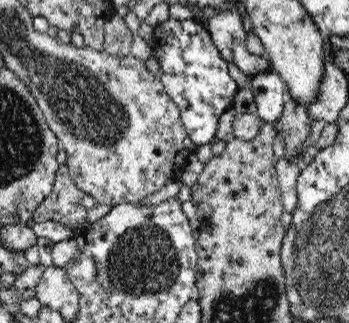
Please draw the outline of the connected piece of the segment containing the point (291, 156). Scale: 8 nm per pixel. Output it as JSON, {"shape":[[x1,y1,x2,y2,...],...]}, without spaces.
{"shape":[[287,95,283,99,283,111,277,126,283,136,284,157,289,162,297,162,301,167,304,166,303,158,307,150,305,144,311,133,311,123,308,108]]}

